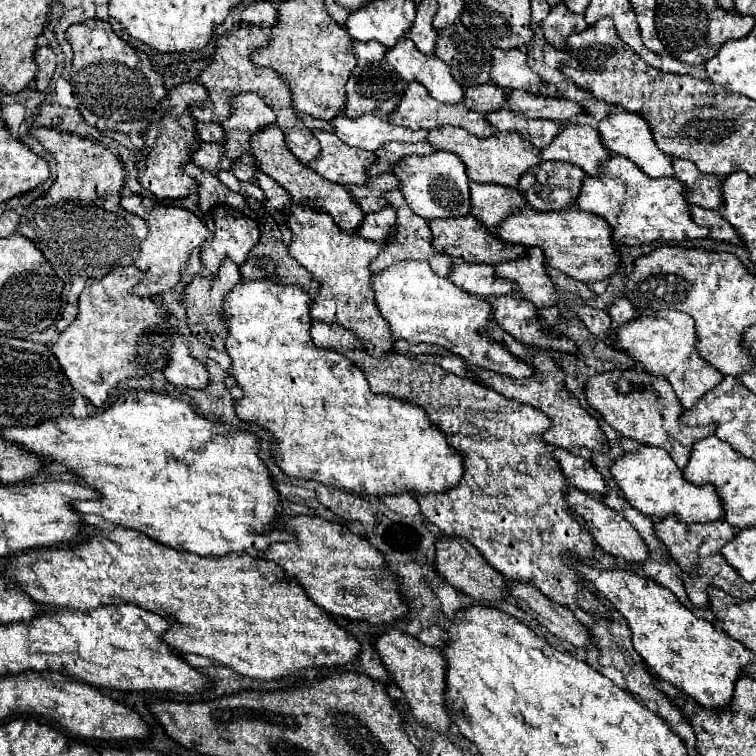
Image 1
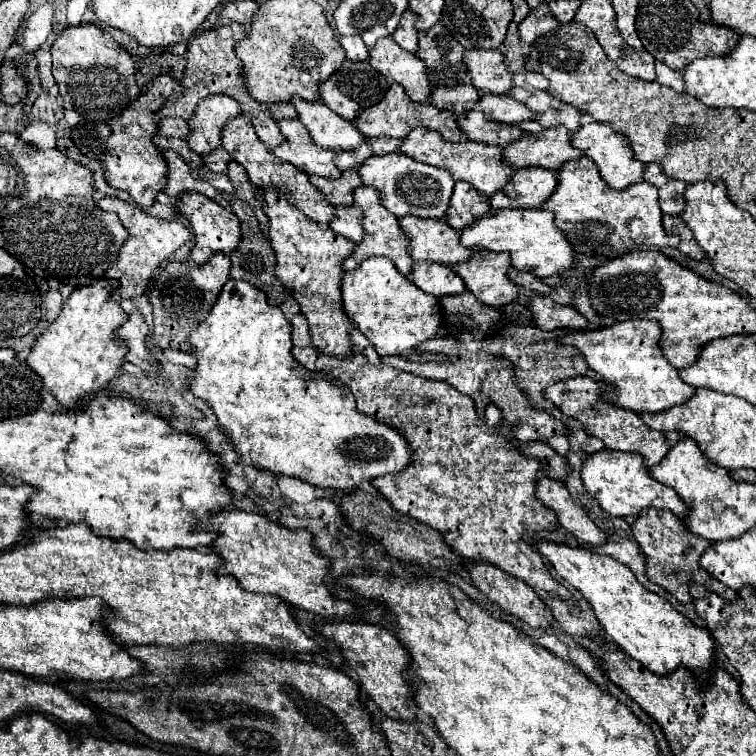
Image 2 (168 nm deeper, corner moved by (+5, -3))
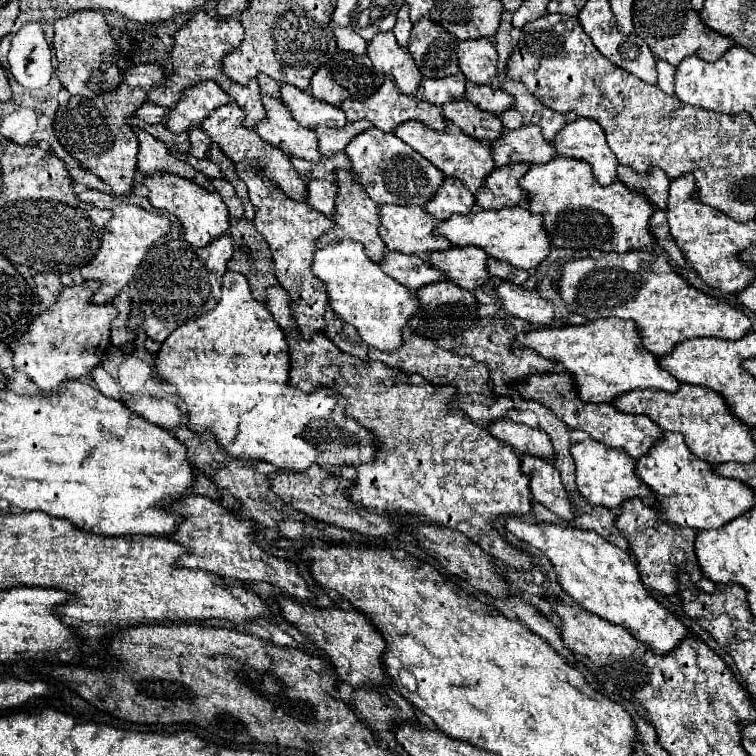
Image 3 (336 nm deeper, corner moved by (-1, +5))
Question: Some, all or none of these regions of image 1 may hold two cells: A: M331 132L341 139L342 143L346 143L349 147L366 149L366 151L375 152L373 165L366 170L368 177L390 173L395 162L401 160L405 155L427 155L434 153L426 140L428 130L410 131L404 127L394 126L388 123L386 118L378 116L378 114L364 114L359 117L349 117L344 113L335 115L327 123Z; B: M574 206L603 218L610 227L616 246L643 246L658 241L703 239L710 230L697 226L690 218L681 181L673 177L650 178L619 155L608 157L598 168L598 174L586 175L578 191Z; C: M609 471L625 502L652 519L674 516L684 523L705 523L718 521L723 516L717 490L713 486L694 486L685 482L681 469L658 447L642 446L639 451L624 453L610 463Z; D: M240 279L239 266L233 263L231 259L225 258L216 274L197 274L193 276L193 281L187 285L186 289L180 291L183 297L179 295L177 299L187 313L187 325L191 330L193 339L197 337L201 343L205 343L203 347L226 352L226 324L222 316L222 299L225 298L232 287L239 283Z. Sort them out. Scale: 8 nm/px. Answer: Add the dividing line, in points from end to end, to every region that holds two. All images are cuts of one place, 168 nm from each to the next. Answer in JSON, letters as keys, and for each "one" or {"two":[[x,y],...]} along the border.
{"A":{"two":[[426,140],[417,142],[392,140],[386,142],[375,152]]},"B":"one","C":"one","D":"one"}

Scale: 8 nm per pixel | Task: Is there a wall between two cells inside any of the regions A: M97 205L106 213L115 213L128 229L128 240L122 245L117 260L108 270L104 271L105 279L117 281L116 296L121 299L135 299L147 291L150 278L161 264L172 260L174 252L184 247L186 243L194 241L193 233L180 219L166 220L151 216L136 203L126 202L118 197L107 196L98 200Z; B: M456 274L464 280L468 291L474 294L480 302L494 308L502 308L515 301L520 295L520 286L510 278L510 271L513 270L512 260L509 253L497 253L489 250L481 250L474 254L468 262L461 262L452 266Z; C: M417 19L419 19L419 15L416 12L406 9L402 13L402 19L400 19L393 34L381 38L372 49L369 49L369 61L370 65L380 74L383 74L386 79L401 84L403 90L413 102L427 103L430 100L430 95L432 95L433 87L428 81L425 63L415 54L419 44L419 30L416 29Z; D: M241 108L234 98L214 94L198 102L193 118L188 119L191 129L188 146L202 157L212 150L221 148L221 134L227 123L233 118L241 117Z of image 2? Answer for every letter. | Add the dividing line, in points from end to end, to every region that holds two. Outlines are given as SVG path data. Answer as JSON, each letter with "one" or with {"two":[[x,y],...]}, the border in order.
{"A":"one","B":"one","C":{"two":[[391,34],[391,37],[398,44],[414,53]]},"D":"one"}

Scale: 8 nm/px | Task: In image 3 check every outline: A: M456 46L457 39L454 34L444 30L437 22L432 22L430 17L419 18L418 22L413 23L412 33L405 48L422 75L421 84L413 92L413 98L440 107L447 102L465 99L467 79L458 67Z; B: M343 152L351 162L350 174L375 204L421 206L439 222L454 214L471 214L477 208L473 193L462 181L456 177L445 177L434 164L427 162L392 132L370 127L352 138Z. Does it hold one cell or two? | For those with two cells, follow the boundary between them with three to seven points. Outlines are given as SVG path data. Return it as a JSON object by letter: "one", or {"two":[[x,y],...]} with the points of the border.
{"A":{"two":[[460,73],[444,77],[424,78],[422,80]]},"B":{"two":[[445,177],[435,192],[423,207]]}}

